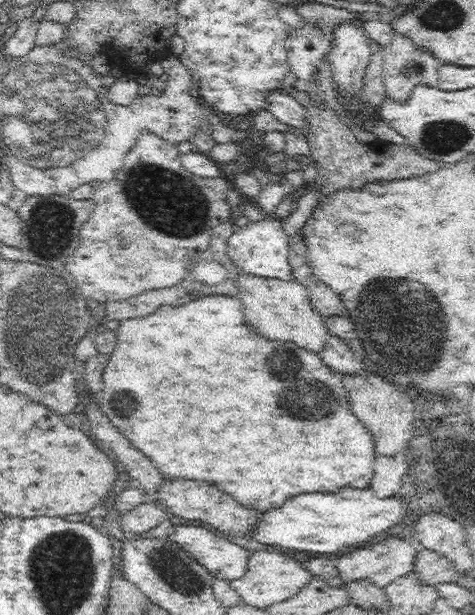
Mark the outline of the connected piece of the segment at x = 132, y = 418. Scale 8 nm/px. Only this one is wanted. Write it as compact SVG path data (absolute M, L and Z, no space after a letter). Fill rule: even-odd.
M228 293L212 295L212 297L204 296L202 299L182 305L182 307L165 304L156 309L152 315L120 320L116 335L118 335L118 345L116 345L114 353L108 357L110 361L106 363L102 373L104 391L101 391L96 399L100 403L100 409L110 417L110 421L134 443L136 449L140 449L144 455L148 455L152 459L152 463L158 467L154 470L164 475L164 478L204 479L208 483L218 485L218 489L234 495L238 503L242 503L254 511L268 511L274 505L282 505L288 497L298 495L298 493L310 493L310 491L312 493L314 491L332 493L342 487L366 489L370 485L372 475L374 475L374 468L372 468L375 458L374 442L366 426L350 411L348 393L346 393L346 388L341 380L341 373L332 371L332 368L321 361L320 355L313 351L302 351L302 348L292 342L284 343L284 341L276 341L276 339L270 341L270 339L254 333L244 319L242 303L237 296L228 297ZM320 383L326 389L318 389ZM114 391L132 393L132 401L136 399L136 407L132 411L128 411L126 415L122 411L118 411L114 407Z

